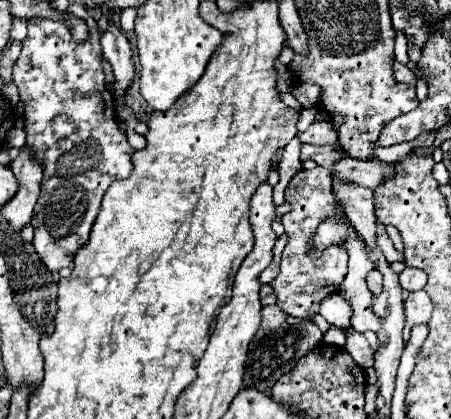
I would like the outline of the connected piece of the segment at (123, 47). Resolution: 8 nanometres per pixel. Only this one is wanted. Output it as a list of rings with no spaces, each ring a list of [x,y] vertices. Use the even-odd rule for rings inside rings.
[[[108,22],[108,30],[100,34],[100,44],[102,44],[102,54],[104,58],[112,64],[116,82],[114,82],[114,94],[124,96],[126,90],[132,84],[134,78],[134,62],[132,62],[132,52],[130,52],[130,42],[114,26],[114,22]]]

